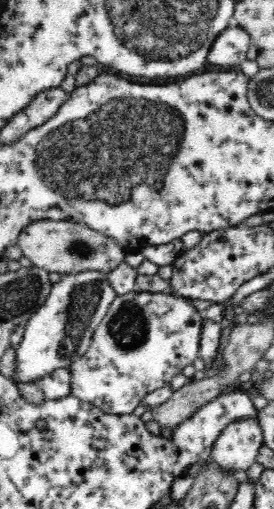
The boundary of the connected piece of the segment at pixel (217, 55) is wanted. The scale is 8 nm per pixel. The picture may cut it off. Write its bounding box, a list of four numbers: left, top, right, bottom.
[207,25,250,68]

